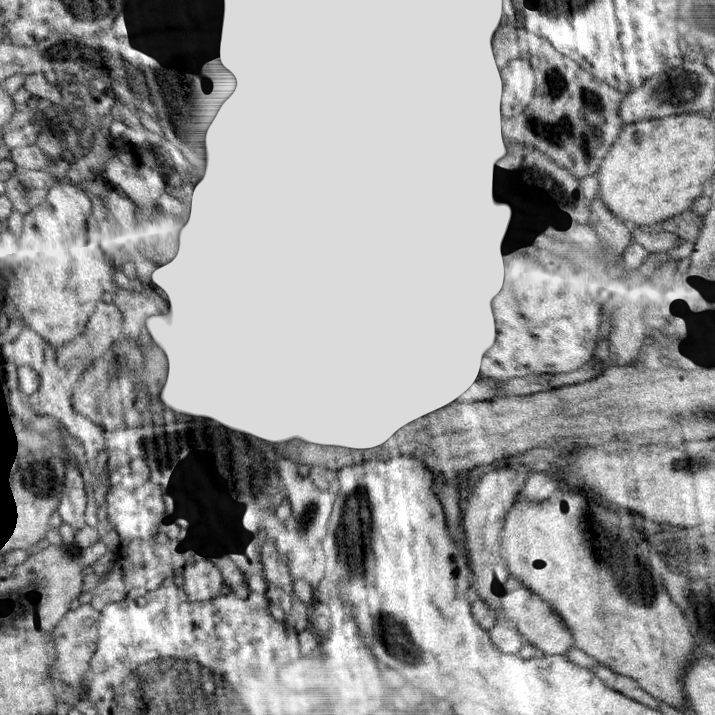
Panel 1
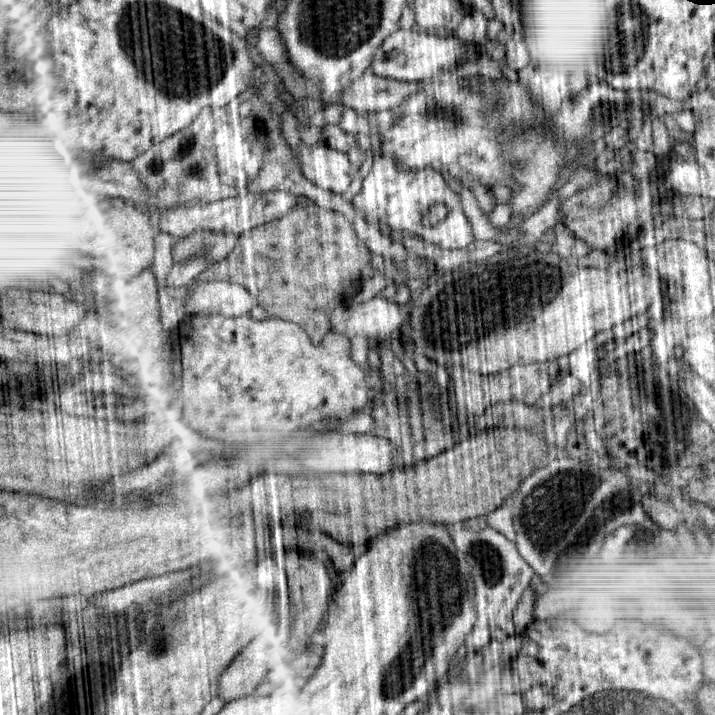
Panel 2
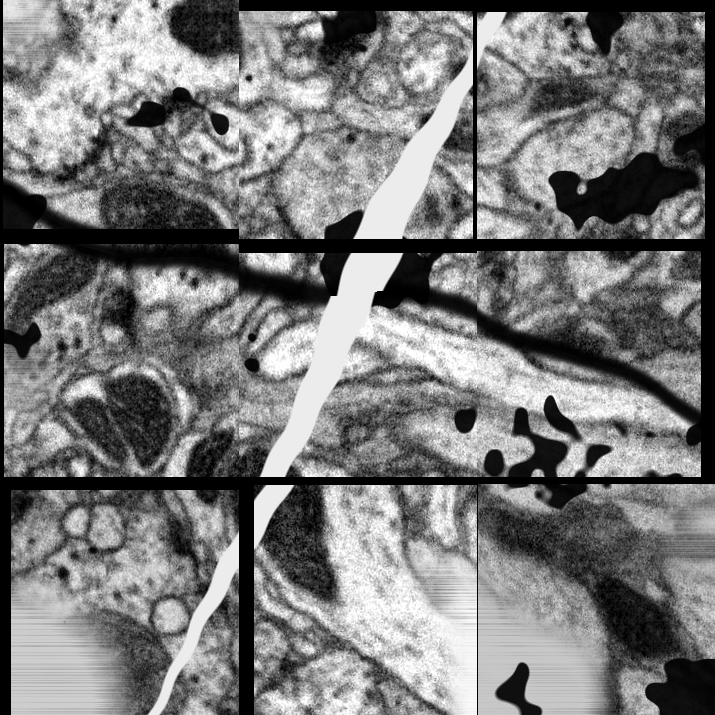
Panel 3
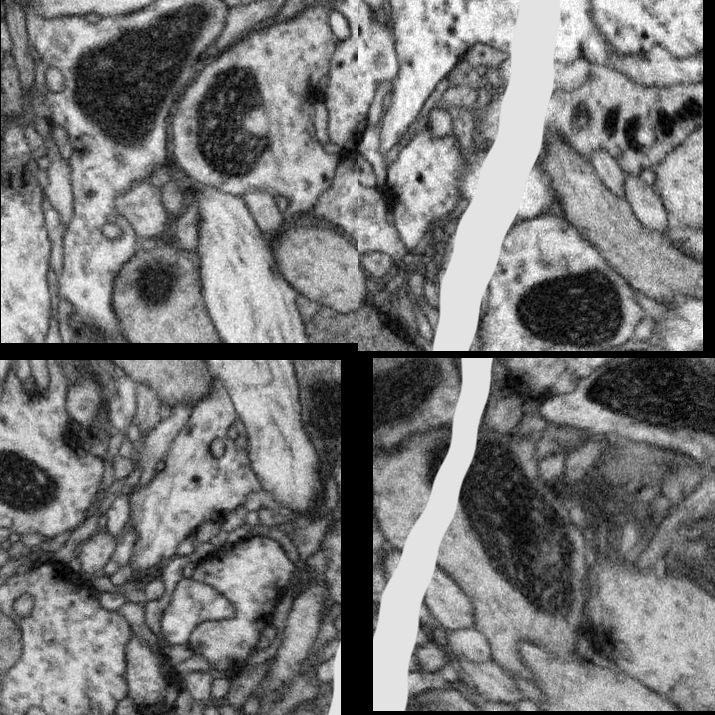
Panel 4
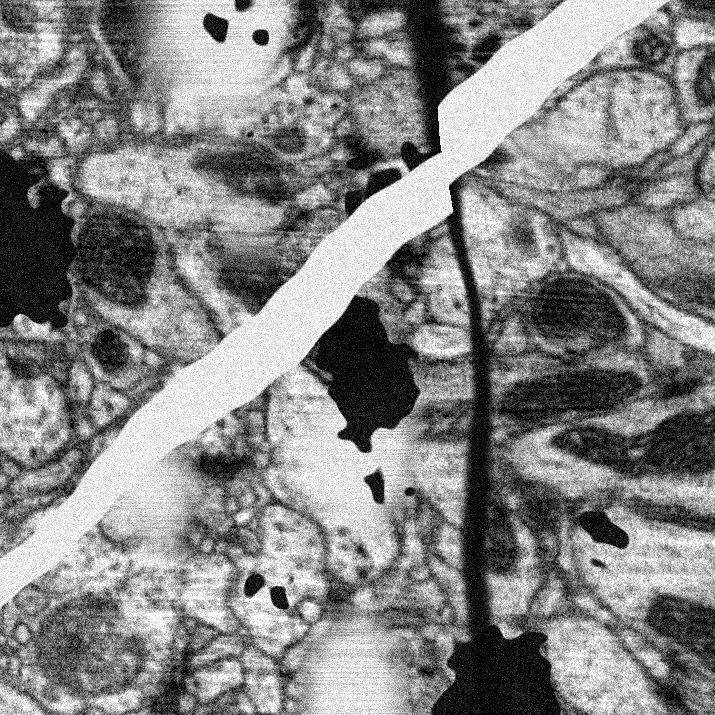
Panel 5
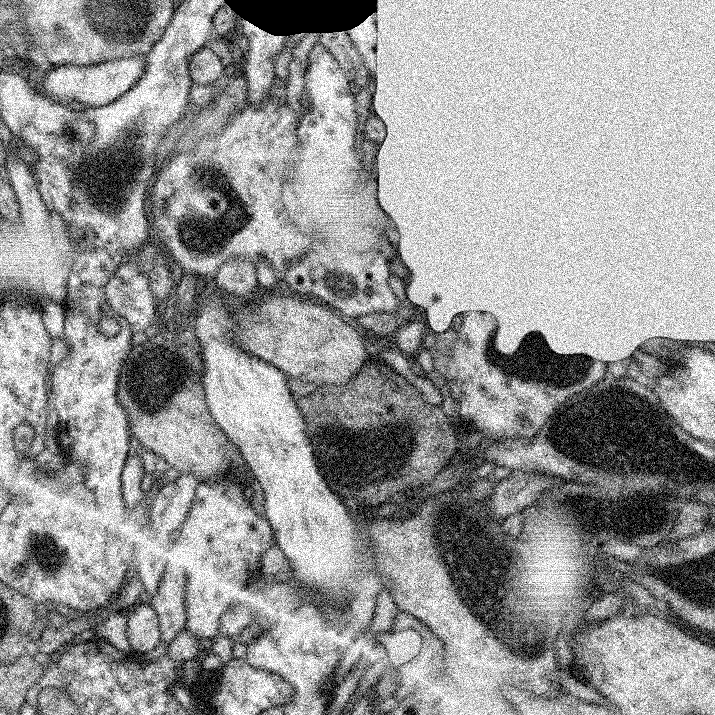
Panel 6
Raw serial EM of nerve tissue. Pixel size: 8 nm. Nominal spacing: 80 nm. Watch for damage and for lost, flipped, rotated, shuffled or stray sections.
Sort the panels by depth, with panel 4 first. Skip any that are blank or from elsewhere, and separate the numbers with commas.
4, 6, 5, 1, 2, 3

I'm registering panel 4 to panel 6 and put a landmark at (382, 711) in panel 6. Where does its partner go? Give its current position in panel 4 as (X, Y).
(322, 637)

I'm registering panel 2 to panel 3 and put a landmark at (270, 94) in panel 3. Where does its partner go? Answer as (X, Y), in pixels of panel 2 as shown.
(381, 169)

